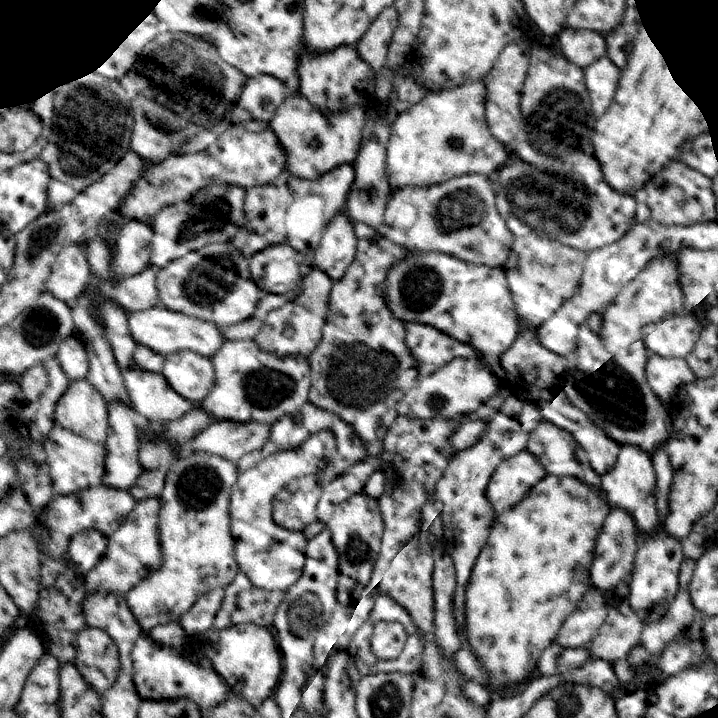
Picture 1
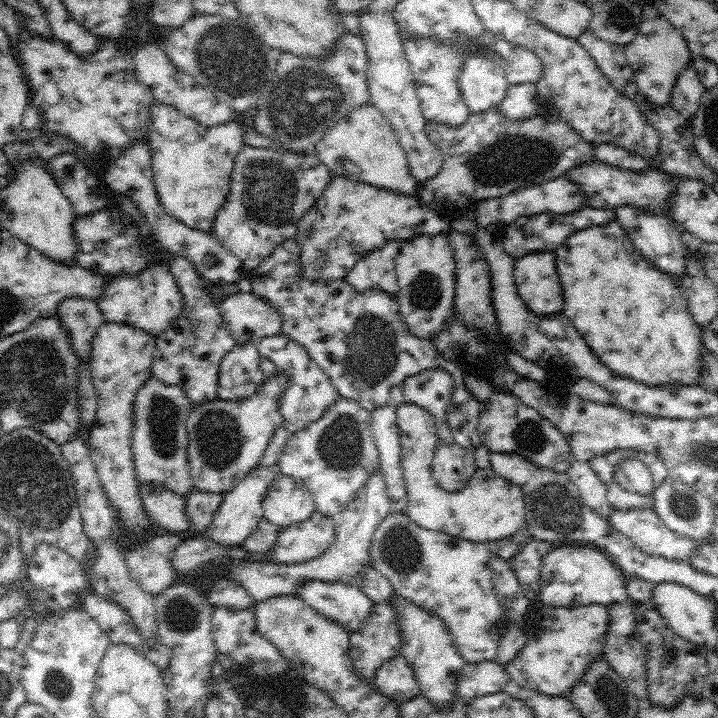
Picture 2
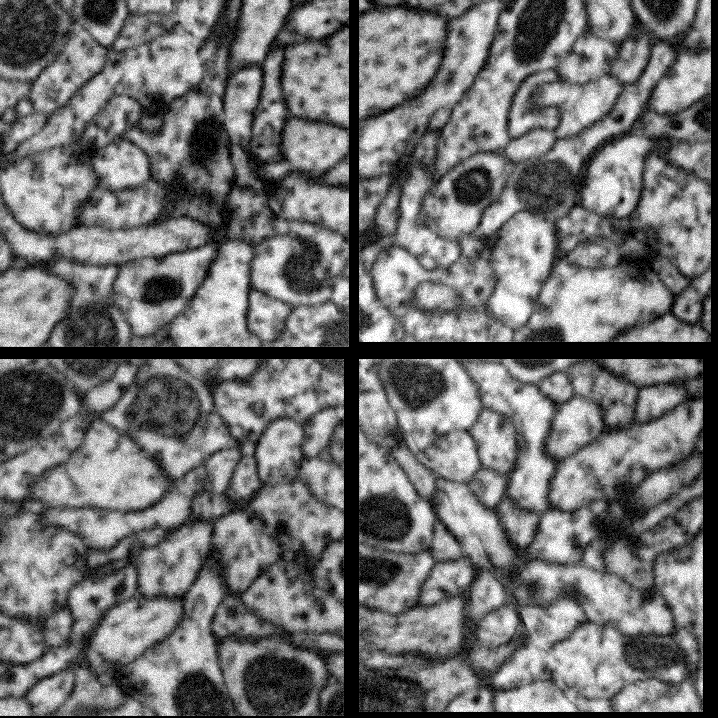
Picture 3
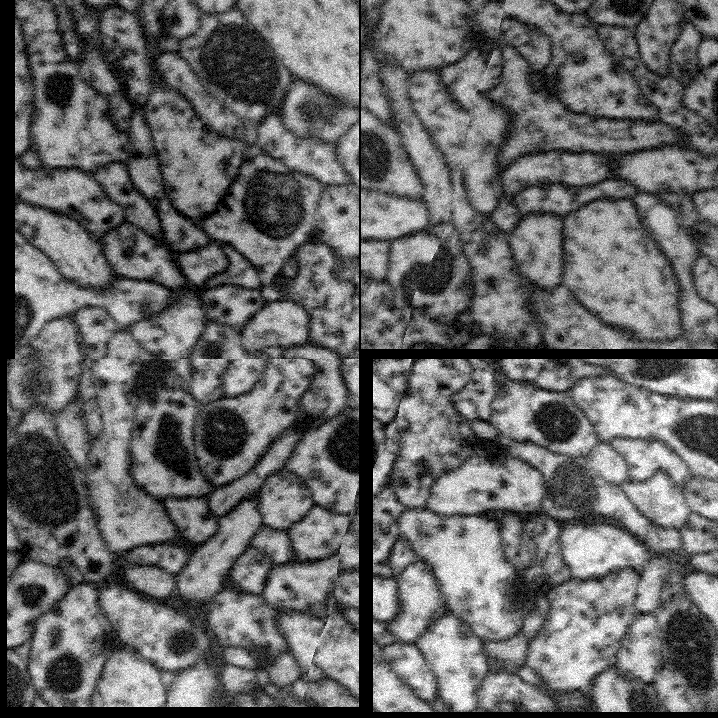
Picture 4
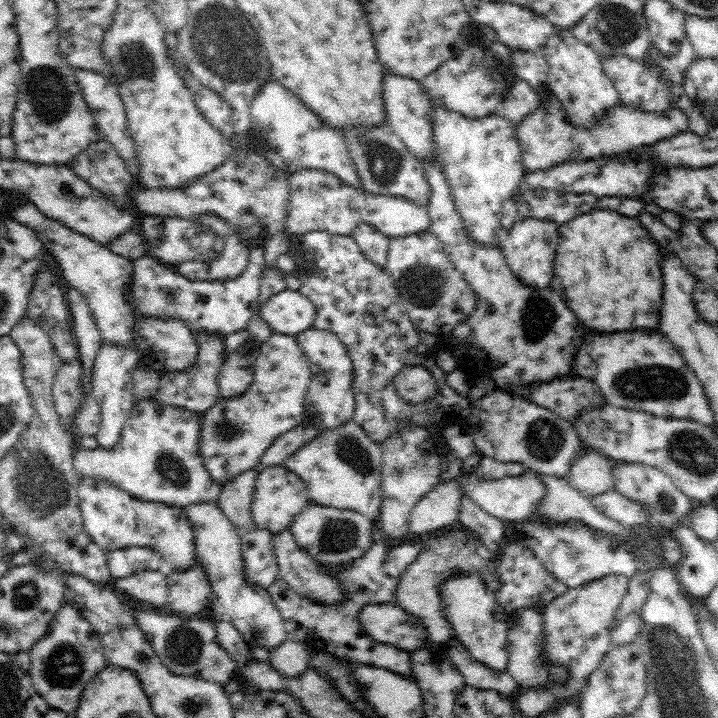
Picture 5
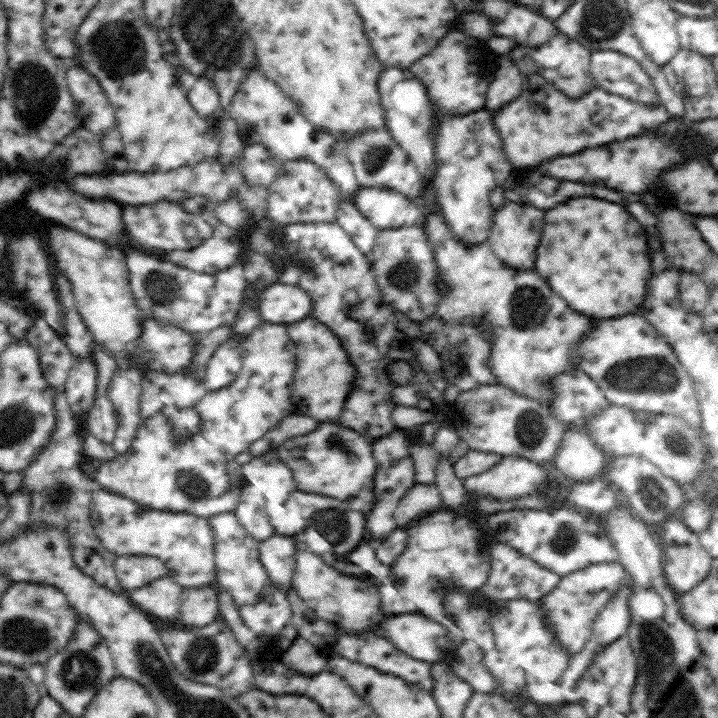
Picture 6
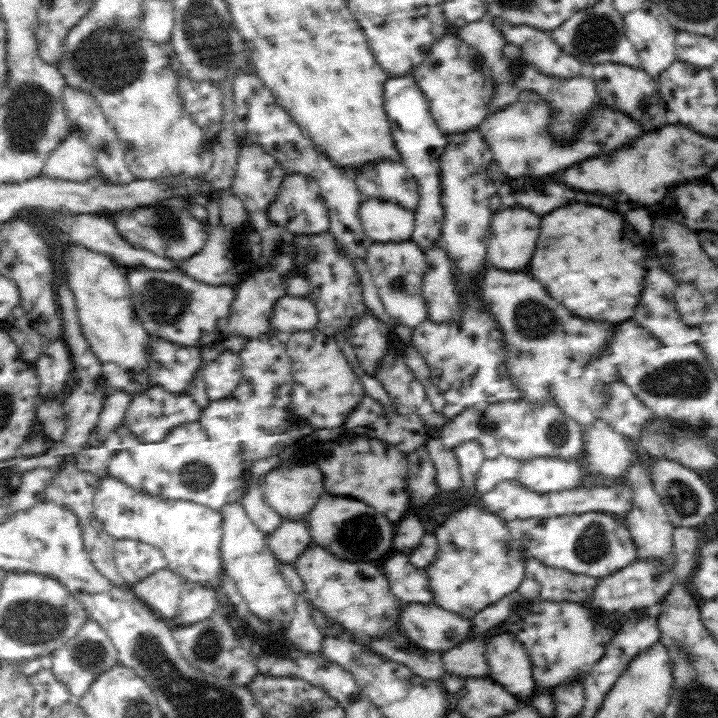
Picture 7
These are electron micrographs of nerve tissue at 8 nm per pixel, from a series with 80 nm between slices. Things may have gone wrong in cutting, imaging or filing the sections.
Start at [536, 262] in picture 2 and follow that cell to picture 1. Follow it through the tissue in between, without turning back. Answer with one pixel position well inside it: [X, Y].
[514, 478]

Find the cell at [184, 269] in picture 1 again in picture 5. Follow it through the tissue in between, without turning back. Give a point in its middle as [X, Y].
[235, 433]

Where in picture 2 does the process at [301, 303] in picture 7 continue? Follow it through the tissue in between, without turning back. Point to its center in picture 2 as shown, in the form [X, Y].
[251, 319]

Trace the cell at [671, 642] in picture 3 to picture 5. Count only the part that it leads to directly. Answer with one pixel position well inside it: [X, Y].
[113, 704]

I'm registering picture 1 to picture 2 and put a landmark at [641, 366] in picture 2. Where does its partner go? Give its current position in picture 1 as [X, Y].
[490, 604]

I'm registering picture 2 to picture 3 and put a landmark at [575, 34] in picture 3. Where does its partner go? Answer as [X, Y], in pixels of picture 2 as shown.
[709, 494]

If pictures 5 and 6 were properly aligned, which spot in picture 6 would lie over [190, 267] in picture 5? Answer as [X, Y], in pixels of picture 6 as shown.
[177, 259]

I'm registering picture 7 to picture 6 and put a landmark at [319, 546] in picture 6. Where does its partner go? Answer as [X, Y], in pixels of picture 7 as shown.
[321, 535]

